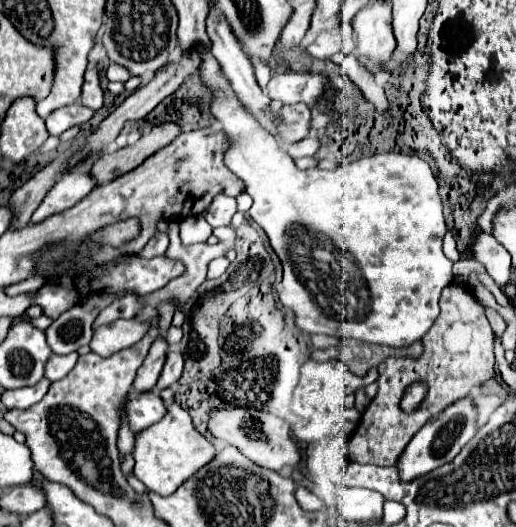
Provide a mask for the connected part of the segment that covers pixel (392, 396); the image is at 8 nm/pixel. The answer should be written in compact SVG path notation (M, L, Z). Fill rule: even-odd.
M449 283L441 293L441 313L435 325L425 333L421 357L389 357L379 365L379 393L365 409L361 423L347 443L349 461L371 463L379 467L395 465L413 435L431 419L433 415L447 409L457 399L465 397L473 387L485 383L495 375L493 357L493 329L485 317L485 309L471 295L465 283ZM415 381L427 381L429 395L421 409L405 417L399 409L399 399L403 387Z

